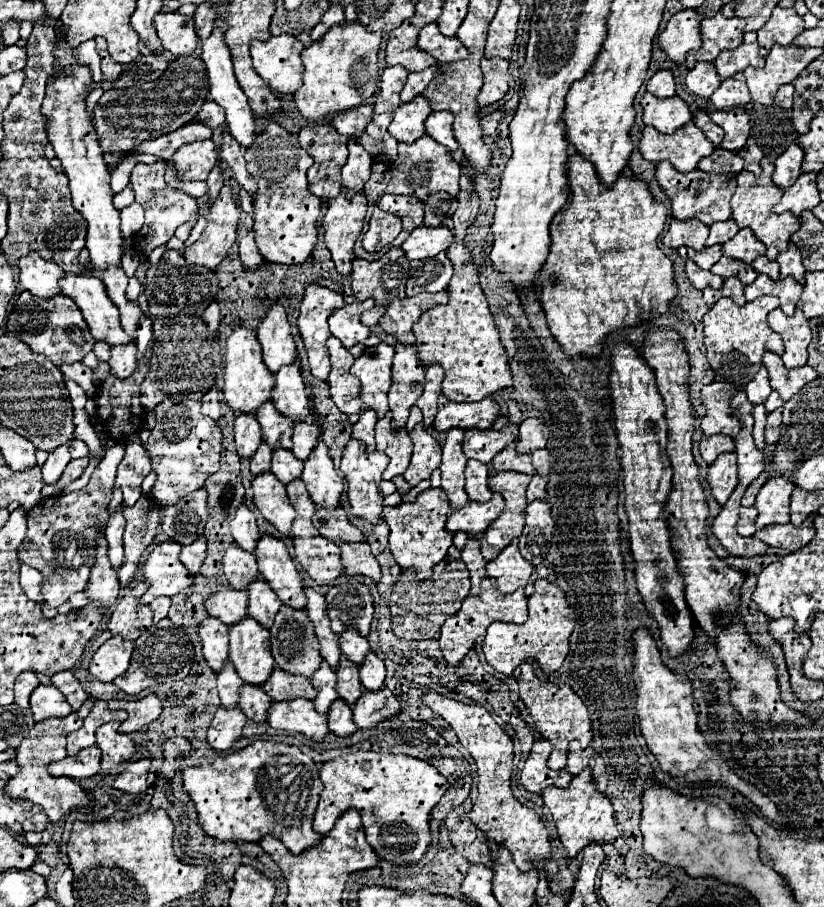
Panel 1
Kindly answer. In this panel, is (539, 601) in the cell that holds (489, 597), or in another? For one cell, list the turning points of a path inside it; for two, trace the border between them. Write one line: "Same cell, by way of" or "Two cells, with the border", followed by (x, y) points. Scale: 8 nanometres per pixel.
Two cells, with the border (485, 635), (488, 626), (490, 626), (492, 622), (500, 621), (501, 623), (512, 623), (519, 625), (525, 624), (529, 616), (527, 598)

